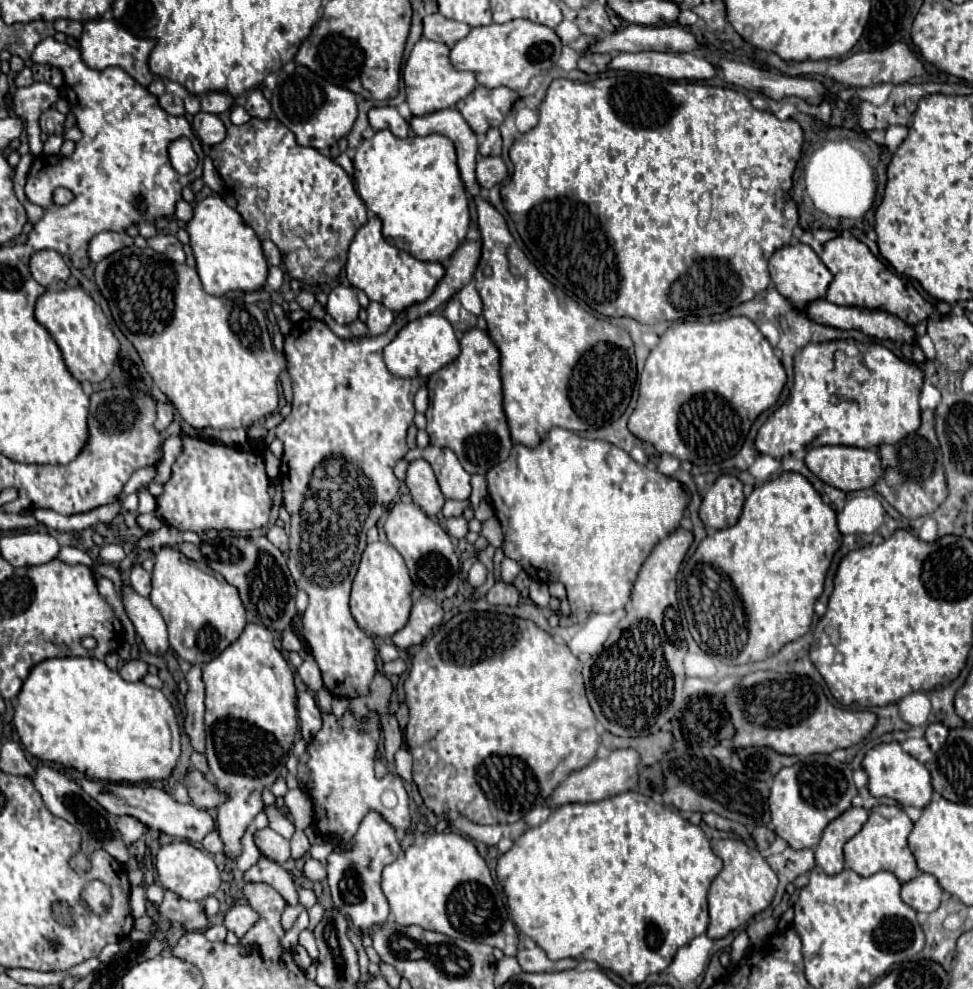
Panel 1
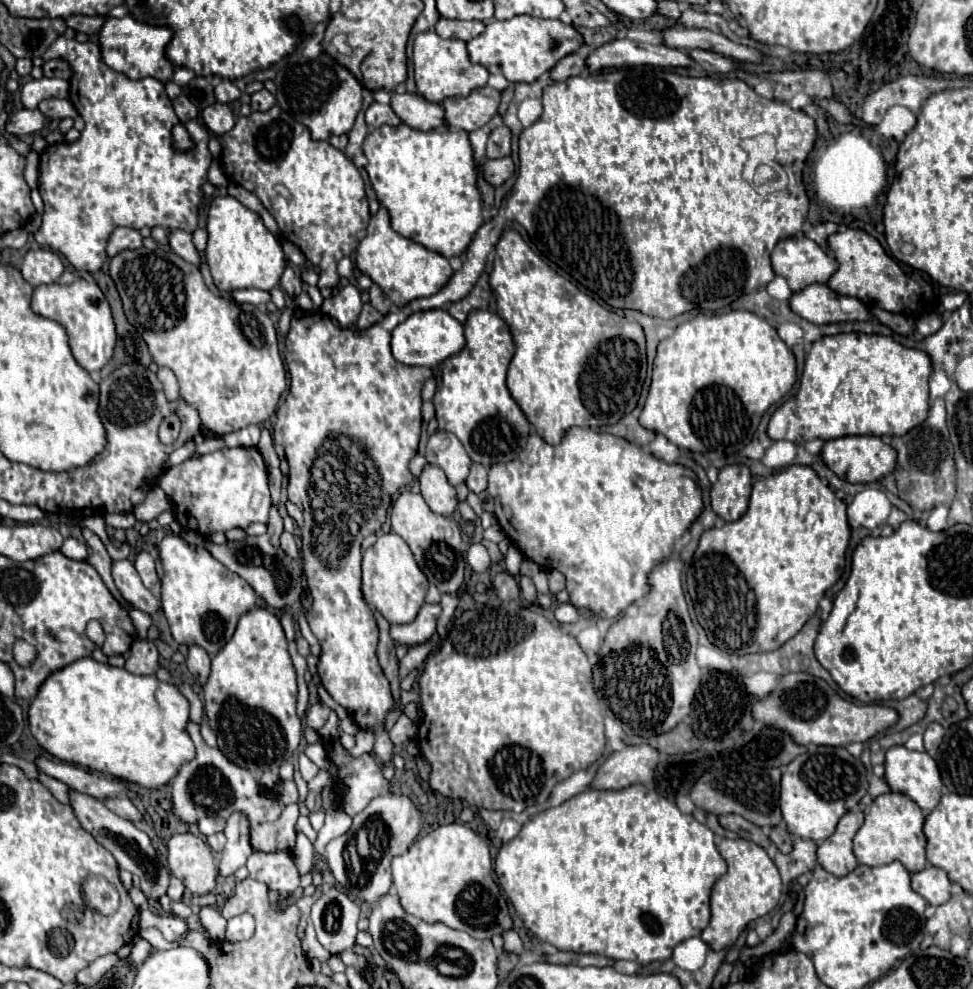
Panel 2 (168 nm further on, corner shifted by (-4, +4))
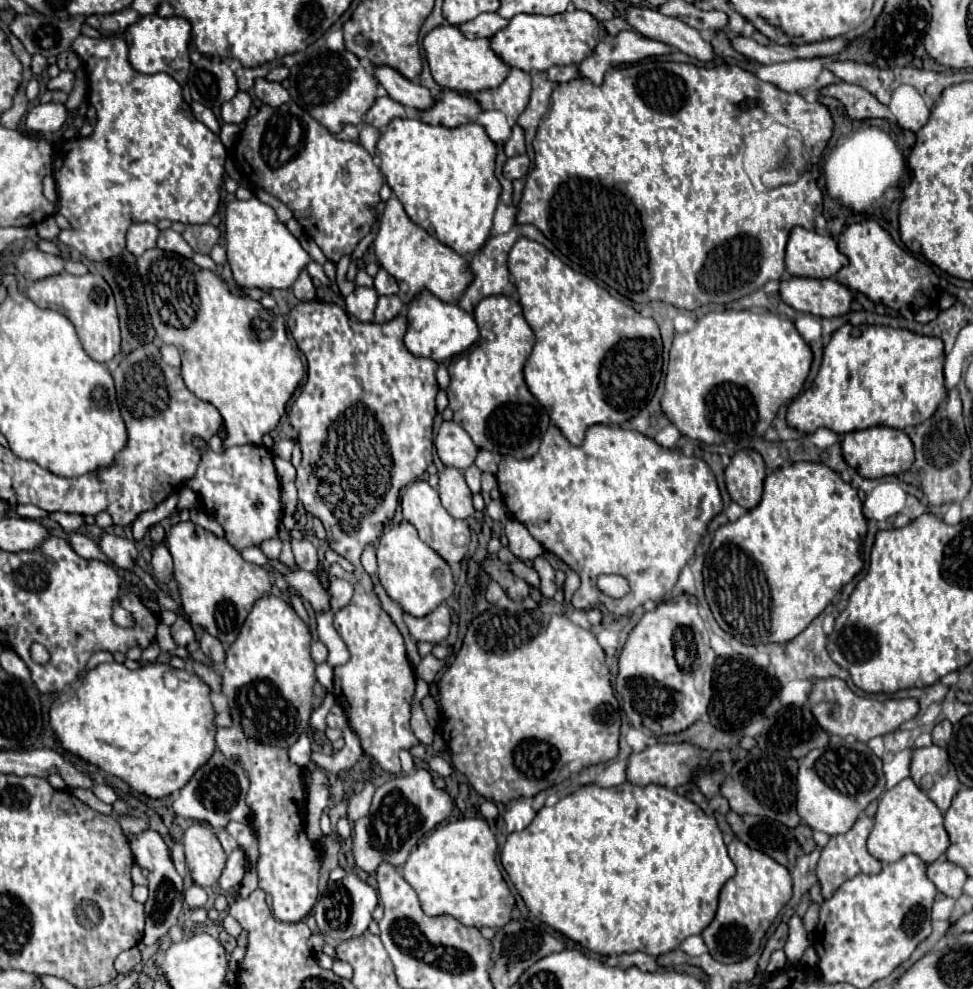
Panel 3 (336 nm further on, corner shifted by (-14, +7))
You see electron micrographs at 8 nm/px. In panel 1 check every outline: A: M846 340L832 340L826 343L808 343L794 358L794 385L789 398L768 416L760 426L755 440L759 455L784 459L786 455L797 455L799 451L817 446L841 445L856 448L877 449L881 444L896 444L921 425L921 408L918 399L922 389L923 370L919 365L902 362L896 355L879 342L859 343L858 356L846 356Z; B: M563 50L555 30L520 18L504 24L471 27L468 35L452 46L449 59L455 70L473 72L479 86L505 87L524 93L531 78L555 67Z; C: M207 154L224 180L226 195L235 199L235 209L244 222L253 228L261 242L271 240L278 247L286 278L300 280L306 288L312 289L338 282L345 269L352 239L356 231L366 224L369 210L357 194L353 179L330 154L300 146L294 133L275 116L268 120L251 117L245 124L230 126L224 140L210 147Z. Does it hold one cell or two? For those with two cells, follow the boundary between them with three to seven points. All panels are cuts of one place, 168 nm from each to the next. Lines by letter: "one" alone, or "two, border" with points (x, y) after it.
A: one
B: one
C: one

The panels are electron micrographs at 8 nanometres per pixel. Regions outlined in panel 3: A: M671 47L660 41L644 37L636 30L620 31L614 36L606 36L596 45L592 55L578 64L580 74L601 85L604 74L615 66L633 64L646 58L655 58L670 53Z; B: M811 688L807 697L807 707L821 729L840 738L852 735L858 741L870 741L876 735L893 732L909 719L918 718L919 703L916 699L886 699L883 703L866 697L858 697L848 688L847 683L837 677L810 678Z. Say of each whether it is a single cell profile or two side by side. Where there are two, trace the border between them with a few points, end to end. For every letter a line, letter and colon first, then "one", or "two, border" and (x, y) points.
A: one
B: one

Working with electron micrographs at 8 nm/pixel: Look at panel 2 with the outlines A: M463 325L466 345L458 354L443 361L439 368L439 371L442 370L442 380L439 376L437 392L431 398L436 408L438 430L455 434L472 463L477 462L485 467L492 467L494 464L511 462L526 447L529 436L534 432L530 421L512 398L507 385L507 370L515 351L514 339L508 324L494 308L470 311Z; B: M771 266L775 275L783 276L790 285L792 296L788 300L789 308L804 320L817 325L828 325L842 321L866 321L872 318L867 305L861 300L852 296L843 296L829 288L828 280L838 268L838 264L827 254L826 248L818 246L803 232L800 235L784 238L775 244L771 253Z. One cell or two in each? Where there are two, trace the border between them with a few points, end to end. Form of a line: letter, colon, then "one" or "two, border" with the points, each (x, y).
A: one
B: two, border (826, 284), (810, 283), (792, 293)

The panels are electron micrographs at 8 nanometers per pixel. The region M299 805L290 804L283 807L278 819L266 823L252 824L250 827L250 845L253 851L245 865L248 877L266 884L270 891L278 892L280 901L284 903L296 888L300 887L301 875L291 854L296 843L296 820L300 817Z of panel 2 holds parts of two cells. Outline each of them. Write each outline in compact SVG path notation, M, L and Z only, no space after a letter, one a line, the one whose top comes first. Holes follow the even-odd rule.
M299 805L283 807L278 819L266 823L252 824L250 827L250 845L253 851L265 853L293 851L296 843L296 820L300 817Z
M252 851L245 866L249 871L248 877L266 884L266 887L268 887L270 891L278 892L280 896L279 900L282 903L294 894L296 888L300 887L301 875L294 862L291 851L277 851L270 853Z

